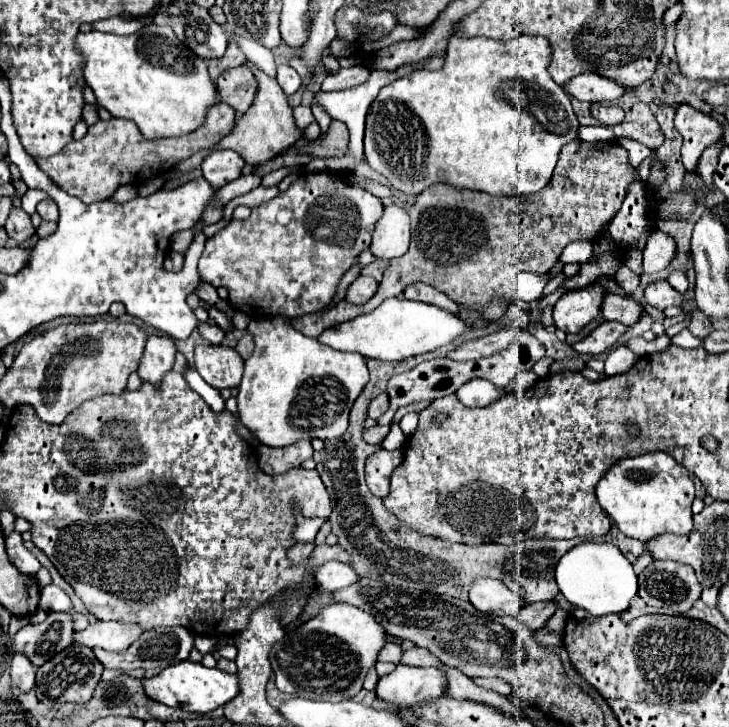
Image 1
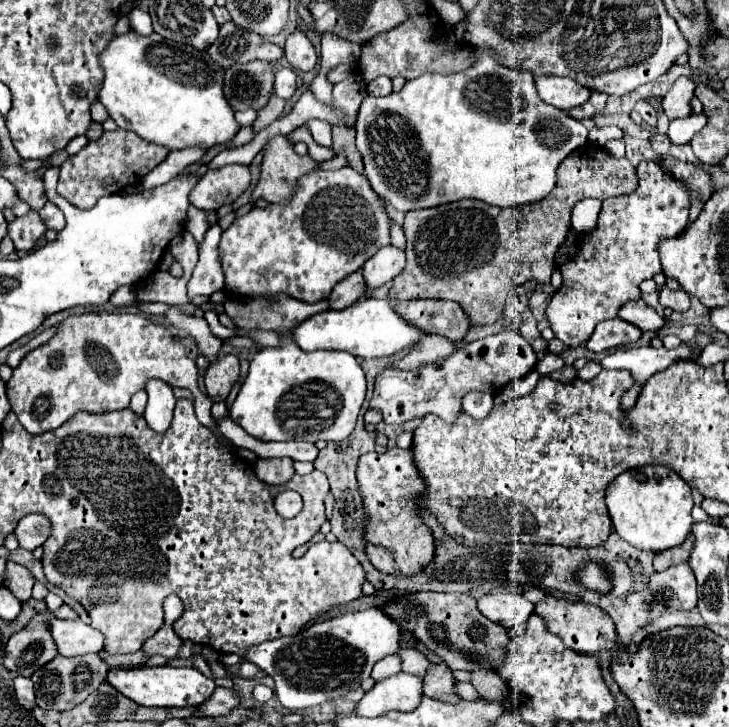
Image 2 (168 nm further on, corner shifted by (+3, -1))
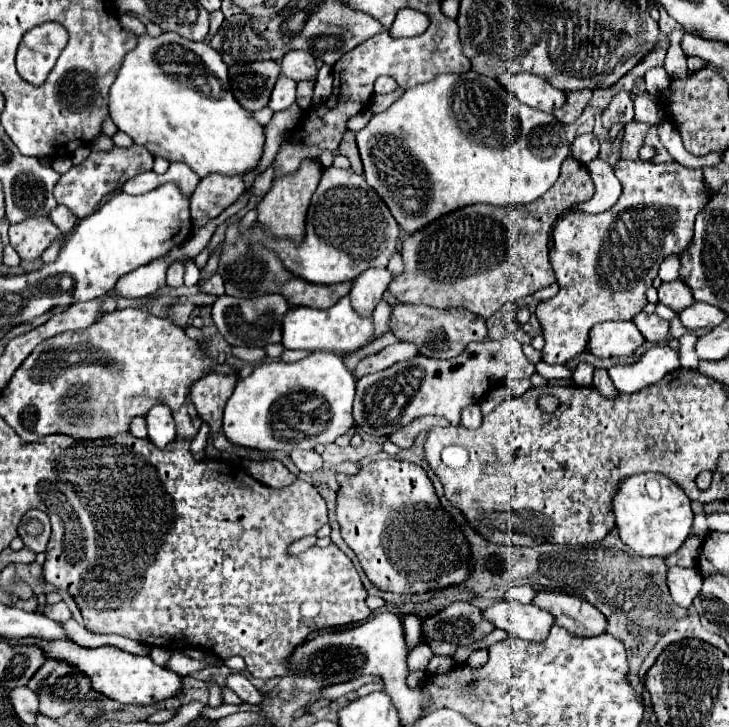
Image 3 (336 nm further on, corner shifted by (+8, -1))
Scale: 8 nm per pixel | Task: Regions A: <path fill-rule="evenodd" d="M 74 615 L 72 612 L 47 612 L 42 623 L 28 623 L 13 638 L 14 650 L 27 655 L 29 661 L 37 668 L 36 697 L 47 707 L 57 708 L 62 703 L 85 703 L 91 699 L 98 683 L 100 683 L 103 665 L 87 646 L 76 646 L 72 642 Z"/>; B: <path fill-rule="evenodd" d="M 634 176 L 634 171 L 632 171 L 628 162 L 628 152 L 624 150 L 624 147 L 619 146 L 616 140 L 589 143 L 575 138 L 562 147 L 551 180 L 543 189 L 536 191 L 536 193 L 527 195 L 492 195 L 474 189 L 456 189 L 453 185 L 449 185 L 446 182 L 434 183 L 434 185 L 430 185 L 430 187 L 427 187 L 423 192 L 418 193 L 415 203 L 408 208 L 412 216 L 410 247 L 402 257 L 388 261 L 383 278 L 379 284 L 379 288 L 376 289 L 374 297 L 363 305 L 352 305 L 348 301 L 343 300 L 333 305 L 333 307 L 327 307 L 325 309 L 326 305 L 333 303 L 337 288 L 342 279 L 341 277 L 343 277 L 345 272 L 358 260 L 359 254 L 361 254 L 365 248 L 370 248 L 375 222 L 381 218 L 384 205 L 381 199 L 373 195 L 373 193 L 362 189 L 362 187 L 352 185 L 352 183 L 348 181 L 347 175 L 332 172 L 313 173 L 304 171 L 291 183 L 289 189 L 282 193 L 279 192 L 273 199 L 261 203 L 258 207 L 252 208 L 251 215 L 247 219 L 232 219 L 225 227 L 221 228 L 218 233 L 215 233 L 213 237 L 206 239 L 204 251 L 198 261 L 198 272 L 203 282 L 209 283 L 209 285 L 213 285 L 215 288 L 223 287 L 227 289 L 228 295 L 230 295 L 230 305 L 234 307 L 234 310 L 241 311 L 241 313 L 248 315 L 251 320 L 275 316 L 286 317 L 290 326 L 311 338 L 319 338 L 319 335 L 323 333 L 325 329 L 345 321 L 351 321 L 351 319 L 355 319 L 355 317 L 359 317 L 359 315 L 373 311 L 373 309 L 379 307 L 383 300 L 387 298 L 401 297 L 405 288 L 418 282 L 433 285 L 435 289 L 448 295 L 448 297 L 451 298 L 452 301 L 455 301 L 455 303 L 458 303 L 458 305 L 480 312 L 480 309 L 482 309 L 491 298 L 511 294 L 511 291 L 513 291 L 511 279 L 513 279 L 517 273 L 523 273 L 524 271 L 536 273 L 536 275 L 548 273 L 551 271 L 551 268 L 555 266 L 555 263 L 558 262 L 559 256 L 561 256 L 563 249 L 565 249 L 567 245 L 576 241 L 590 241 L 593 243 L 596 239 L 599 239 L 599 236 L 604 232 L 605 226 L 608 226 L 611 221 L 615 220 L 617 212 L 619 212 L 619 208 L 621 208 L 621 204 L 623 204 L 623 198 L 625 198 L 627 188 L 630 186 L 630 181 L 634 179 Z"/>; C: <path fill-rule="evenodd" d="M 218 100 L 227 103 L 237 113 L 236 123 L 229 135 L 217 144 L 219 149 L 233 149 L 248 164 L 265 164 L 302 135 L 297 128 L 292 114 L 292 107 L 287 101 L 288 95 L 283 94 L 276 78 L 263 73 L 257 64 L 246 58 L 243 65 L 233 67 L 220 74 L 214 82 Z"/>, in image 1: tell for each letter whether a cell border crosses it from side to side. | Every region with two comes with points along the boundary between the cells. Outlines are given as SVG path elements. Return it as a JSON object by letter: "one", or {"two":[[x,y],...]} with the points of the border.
{"A":{"two":[[72,643],[48,658],[38,668]]},"B":{"two":[[324,308],[305,313],[287,319]]},"C":{"two":[[243,65],[254,76],[257,85],[252,103],[246,111],[237,115]]}}

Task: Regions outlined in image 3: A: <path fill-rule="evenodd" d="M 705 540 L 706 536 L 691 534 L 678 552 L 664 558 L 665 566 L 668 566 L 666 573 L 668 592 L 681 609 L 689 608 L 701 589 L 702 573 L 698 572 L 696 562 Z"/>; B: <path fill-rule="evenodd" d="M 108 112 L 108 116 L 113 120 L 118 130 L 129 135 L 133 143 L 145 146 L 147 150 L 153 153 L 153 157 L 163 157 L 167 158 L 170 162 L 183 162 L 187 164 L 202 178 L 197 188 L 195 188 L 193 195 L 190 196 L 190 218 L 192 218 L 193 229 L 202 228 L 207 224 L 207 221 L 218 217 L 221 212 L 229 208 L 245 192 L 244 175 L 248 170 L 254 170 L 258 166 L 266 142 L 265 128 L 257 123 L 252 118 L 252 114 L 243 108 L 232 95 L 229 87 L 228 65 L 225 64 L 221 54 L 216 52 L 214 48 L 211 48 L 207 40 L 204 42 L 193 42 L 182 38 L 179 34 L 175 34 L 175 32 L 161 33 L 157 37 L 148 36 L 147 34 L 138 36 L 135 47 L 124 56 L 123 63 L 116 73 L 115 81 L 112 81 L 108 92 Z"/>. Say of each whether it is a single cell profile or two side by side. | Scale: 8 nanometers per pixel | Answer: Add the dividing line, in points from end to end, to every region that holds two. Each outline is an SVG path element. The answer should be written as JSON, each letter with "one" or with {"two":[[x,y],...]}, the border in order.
{"A":{"two":[[695,567],[672,565],[668,568]]},"B":{"two":[[243,175],[241,173],[229,175],[214,171],[208,173],[202,179]]}}

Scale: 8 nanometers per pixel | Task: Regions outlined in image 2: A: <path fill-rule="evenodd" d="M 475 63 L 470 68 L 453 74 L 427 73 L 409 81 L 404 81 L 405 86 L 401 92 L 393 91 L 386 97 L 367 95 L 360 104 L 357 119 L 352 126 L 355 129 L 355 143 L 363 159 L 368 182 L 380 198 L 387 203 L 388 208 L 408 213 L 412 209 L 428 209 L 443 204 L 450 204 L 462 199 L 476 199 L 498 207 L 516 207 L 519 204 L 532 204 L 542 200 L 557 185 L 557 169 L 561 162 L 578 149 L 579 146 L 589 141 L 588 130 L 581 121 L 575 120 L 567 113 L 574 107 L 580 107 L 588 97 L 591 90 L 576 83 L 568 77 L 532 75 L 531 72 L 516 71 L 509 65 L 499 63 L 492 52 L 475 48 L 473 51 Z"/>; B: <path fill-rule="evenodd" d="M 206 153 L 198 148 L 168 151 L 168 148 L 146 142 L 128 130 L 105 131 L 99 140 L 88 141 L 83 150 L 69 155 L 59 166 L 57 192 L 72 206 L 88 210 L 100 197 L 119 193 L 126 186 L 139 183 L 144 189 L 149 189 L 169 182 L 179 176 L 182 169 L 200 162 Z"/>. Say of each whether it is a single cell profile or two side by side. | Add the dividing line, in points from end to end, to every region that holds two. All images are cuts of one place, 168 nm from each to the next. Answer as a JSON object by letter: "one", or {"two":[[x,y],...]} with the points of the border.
{"A":{"two":[[533,75],[533,83],[537,95],[549,105],[566,111]]},"B":{"two":[[169,151],[166,157],[141,180],[141,183]]}}

